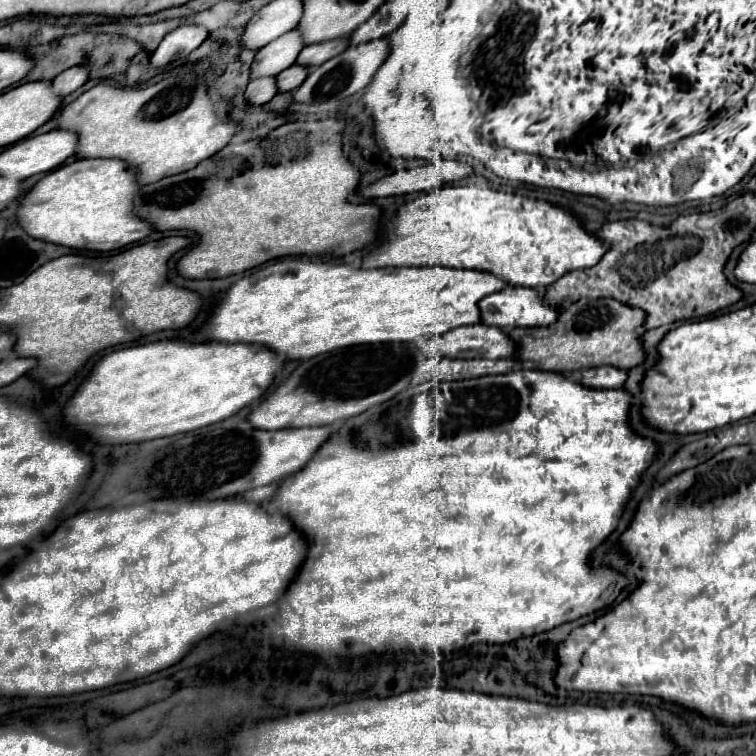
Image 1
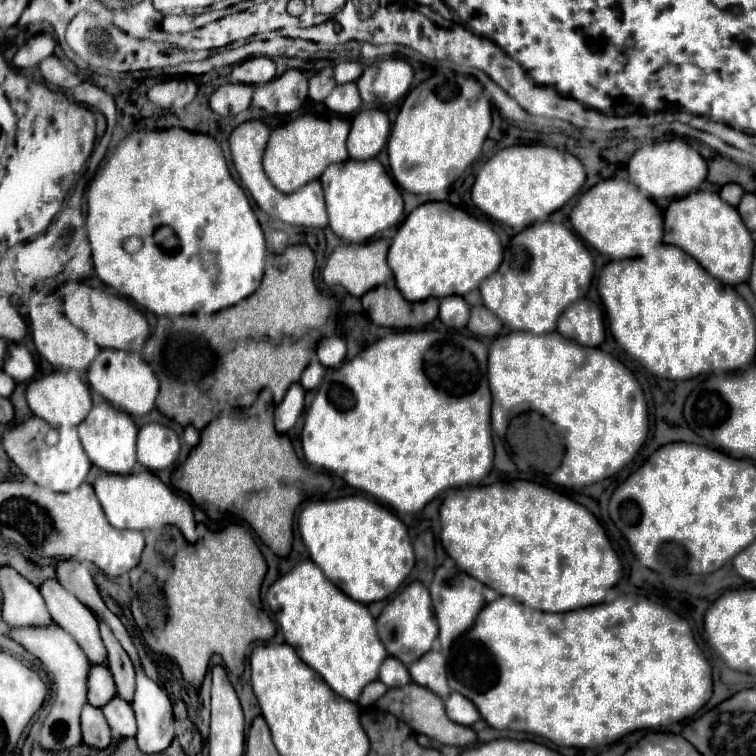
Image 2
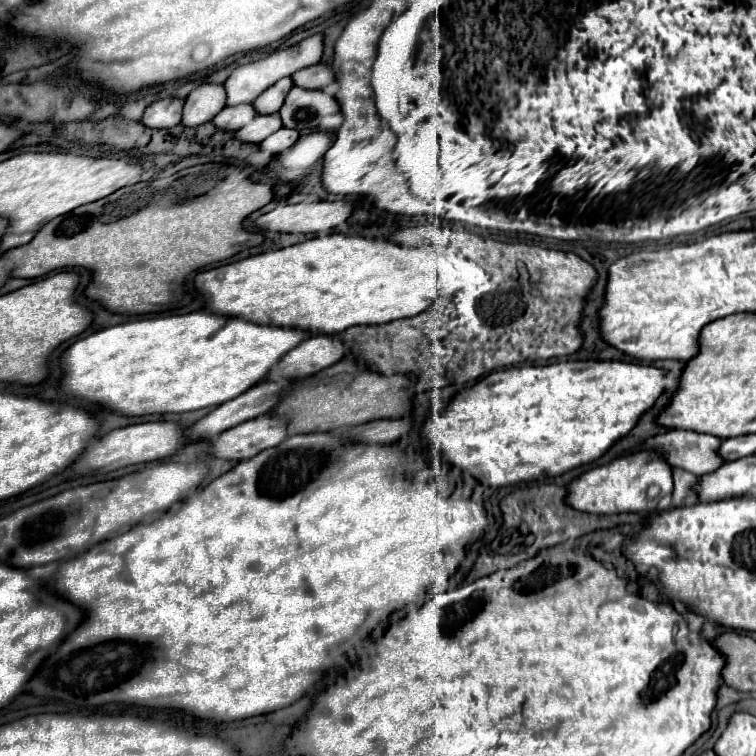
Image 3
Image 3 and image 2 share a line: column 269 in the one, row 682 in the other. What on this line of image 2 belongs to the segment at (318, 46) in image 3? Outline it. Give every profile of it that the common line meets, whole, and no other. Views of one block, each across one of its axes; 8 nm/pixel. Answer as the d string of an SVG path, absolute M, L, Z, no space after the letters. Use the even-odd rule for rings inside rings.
M60 626L52 628L12 628L12 638L20 642L30 654L34 654L46 670L52 674L56 682L56 702L40 730L38 744L48 752L64 752L72 750L74 746L82 744L82 730L80 730L80 714L84 704L88 702L88 674L90 674L90 662L84 656L82 648L76 644L76 640L62 630Z

